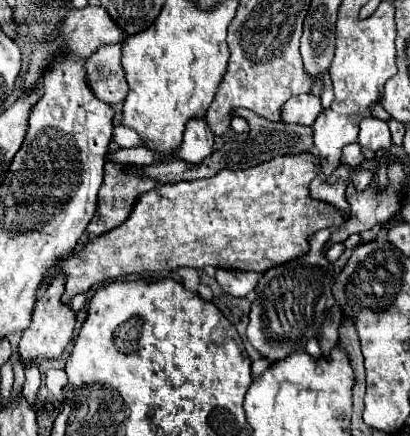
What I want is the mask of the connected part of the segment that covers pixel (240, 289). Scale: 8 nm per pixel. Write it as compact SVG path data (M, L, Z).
M216 269L218 285L232 297L246 297L258 283L260 273L242 273L242 271L220 271Z

